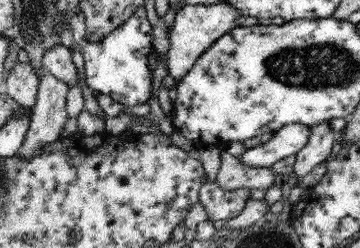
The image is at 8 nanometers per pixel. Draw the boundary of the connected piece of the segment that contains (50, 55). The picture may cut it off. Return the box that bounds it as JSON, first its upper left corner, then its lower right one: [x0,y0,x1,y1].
[42,45,86,89]

